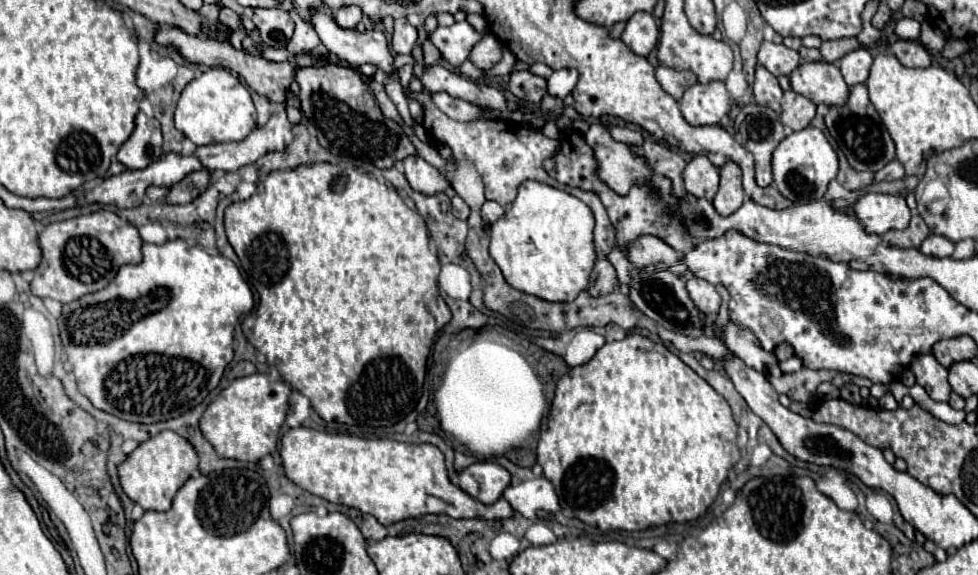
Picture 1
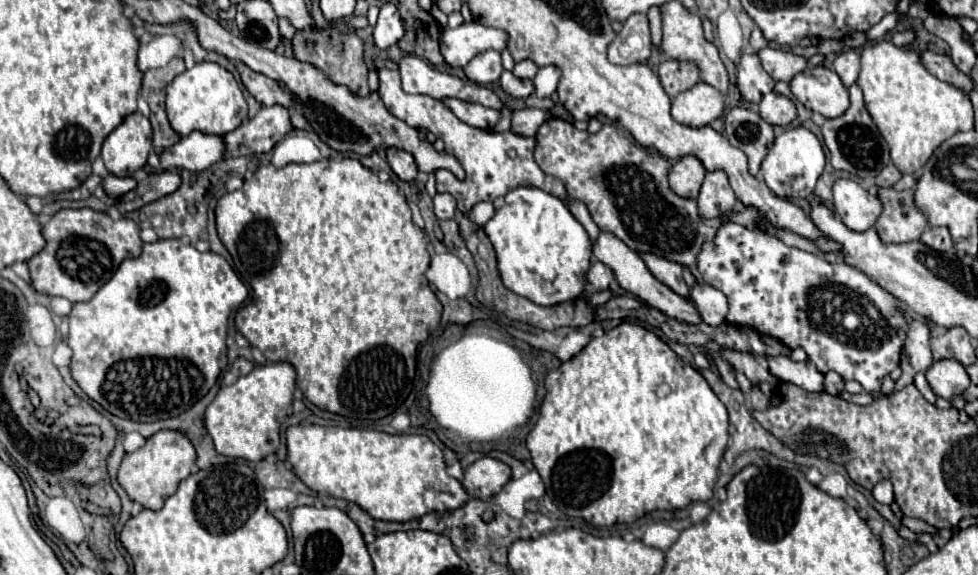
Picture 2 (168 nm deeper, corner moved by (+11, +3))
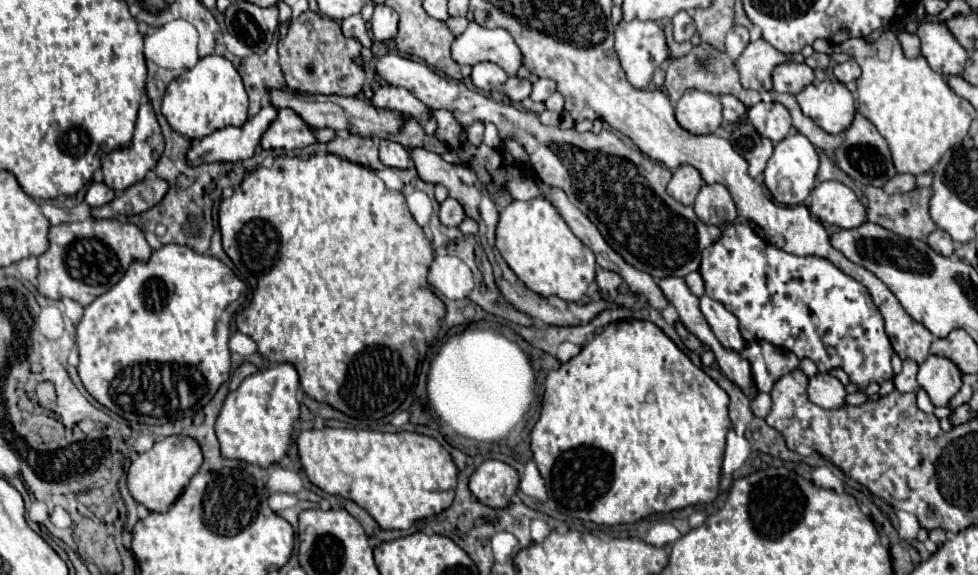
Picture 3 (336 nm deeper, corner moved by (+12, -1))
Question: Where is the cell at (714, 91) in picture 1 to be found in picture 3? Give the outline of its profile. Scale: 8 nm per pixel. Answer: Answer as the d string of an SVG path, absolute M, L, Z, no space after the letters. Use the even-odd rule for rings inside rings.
M690 89L676 103L676 121L694 135L714 133L722 123L722 105L716 95Z

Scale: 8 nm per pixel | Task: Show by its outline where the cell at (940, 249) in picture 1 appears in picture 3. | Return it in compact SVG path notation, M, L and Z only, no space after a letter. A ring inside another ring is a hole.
M942 229L932 231L932 233L928 235L926 243L928 243L928 245L936 251L936 253L940 253L940 255L944 255L944 257L952 257L952 253L954 253L954 247L952 247L952 237L950 237L948 233L944 233Z

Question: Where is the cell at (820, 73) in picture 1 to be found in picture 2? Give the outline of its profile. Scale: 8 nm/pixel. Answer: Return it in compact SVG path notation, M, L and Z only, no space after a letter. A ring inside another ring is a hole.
M823 65L799 73L789 85L797 101L815 113L821 113L825 119L841 117L841 113L849 109L849 91L837 73Z

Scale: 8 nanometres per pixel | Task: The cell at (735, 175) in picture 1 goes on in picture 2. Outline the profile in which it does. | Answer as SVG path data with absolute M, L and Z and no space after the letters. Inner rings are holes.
M713 171L705 175L697 203L699 203L699 215L705 219L725 217L735 209L737 199L723 171Z

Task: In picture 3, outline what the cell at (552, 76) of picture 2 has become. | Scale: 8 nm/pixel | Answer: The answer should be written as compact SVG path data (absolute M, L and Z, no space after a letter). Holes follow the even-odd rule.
M538 79L538 81L532 85L530 99L532 99L532 101L546 101L554 91L556 91L556 83L554 83L552 79Z

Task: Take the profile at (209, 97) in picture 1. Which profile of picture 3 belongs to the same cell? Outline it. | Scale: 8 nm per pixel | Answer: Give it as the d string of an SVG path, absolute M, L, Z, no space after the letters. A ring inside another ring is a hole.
M218 55L200 59L192 69L176 77L164 95L162 113L170 127L188 139L202 139L208 133L248 120L248 95L232 63Z

